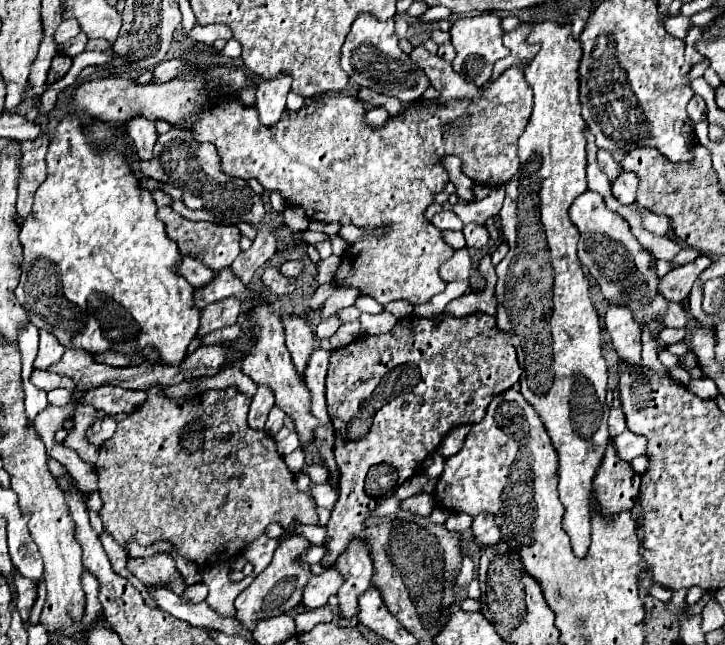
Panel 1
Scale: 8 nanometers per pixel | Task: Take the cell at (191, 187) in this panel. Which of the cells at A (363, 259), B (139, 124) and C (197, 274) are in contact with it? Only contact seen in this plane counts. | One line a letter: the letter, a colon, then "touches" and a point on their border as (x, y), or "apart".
A: touches (217, 154)
B: touches (152, 150)
C: apart

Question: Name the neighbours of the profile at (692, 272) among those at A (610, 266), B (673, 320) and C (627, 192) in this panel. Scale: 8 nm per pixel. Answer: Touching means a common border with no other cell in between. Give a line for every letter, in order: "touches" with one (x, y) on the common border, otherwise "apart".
A: touches (661, 293)
B: touches (678, 302)
C: apart

